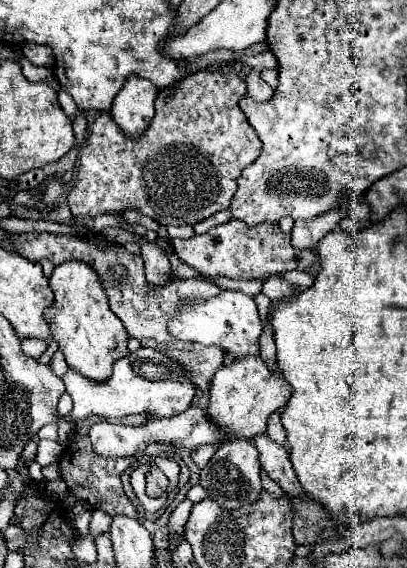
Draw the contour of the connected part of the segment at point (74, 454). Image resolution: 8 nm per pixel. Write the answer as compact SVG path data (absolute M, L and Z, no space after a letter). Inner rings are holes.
M78 423L68 445L66 445L66 451L60 459L60 473L62 473L62 479L66 481L68 489L74 489L74 493L86 501L86 505L90 505L92 509L104 509L108 515L128 515L128 517L134 517L139 520L152 535L152 541L154 541L154 547L156 549L168 550L168 519L170 519L170 513L184 500L186 499L186 493L191 487L194 487L198 481L200 481L200 469L198 465L190 459L190 449L178 449L178 455L184 459L184 463L190 467L190 479L183 490L180 490L176 495L176 498L166 508L162 517L155 521L149 521L143 518L139 513L136 513L134 505L126 499L124 495L124 489L122 489L122 481L120 481L120 473L126 471L130 467L130 463L134 461L134 457L122 457L122 459L108 459L108 457L102 457L98 453L94 453L92 445L90 445L90 439L88 439L88 427L84 423Z

